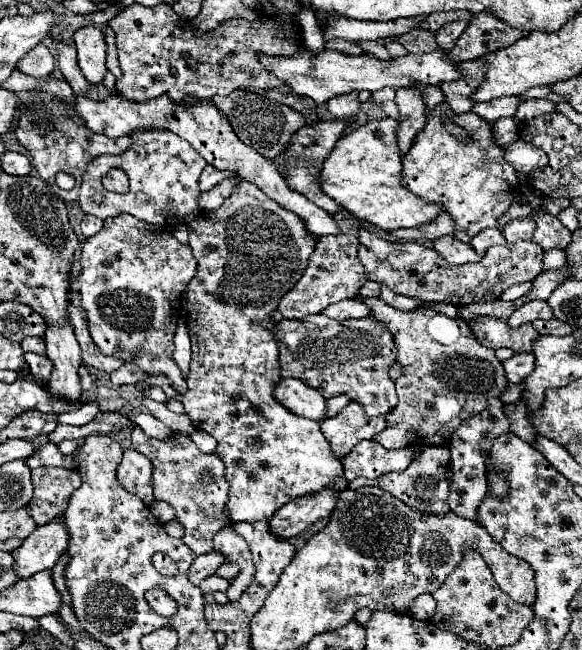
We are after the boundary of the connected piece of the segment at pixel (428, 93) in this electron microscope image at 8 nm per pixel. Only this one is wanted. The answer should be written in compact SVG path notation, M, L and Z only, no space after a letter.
M411 86L411 88L419 90L423 94L425 104L427 104L427 110L433 110L435 106L439 106L439 104L445 102L443 100L443 94L441 94L441 90L437 86Z

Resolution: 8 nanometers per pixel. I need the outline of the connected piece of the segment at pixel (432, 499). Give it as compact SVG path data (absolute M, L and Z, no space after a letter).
M425 446L421 454L409 464L409 468L401 472L391 472L385 474L377 480L367 480L367 478L355 478L349 482L349 488L357 490L361 486L377 486L401 502L405 502L409 508L423 512L423 514L435 514L435 516L445 516L449 512L447 496L449 496L449 480L447 480L447 470L449 470L449 448L447 446Z

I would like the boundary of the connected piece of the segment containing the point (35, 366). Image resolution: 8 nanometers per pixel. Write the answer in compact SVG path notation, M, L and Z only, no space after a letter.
M29 352L29 354L25 354L25 368L21 368L21 370L31 374L31 378L39 386L45 386L49 382L49 374L51 374L51 360L47 356Z

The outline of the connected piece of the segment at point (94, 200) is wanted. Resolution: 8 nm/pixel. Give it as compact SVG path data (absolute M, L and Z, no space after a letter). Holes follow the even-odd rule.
M137 130L137 134L129 134L133 138L133 146L125 150L125 154L109 154L101 158L93 158L89 162L81 192L79 192L79 208L85 214L93 214L101 220L113 218L117 214L131 214L143 222L149 224L187 224L189 220L197 218L201 214L199 208L199 176L207 162L185 142L183 138L177 138L173 132L167 130ZM119 166L127 172L131 180L129 194L115 194L103 188L101 178L113 168Z

